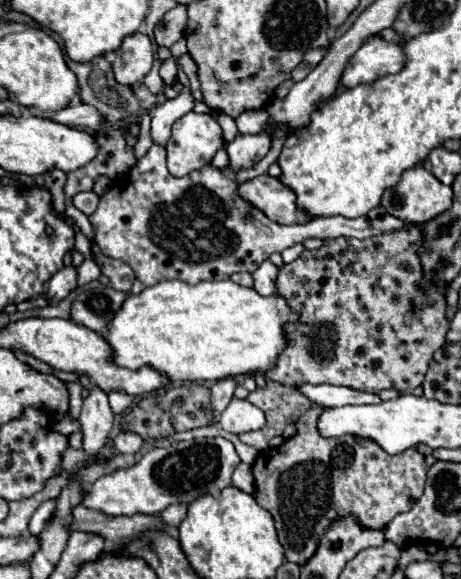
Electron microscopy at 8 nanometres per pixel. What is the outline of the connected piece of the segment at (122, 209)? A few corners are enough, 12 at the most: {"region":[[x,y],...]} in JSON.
{"region":[[153,144],[89,216],[145,286],[253,274],[309,238],[403,228],[277,224],[205,166],[169,174]]}

